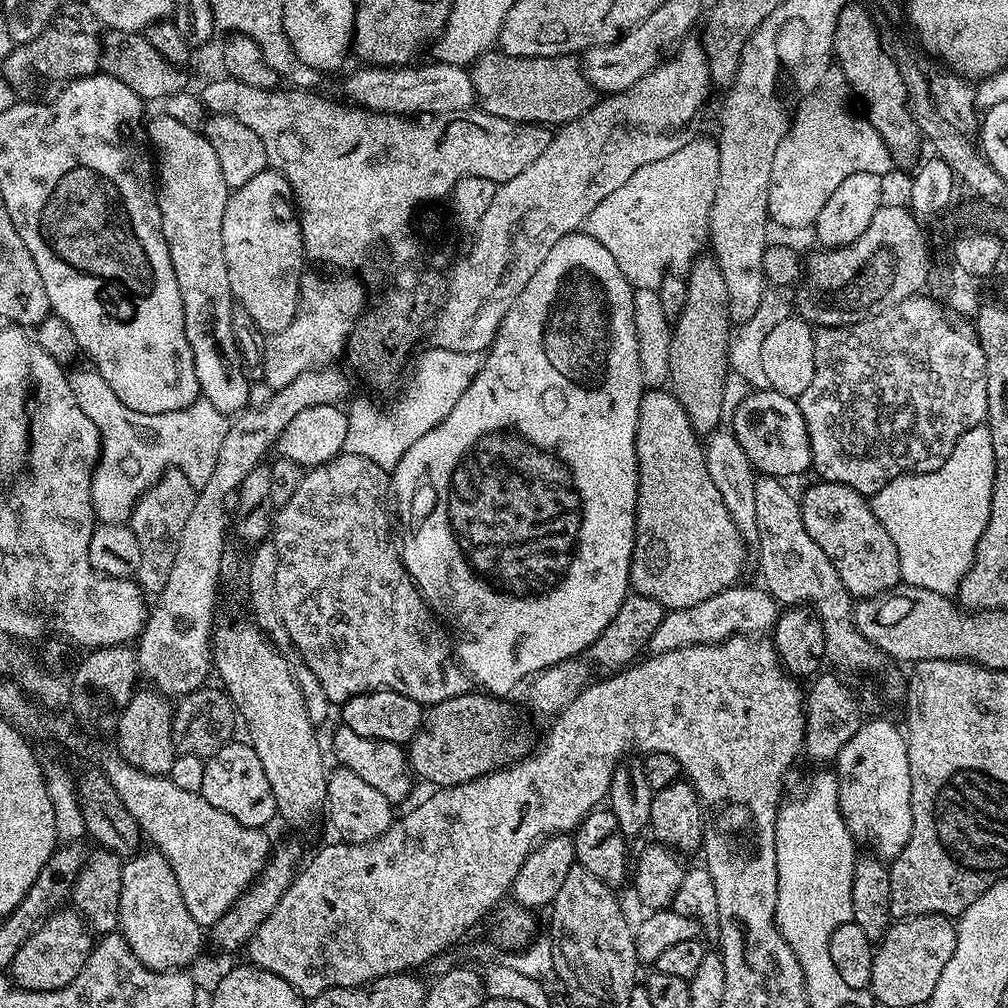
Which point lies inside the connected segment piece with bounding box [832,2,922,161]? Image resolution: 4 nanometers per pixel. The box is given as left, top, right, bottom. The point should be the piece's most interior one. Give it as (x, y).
(871, 75)

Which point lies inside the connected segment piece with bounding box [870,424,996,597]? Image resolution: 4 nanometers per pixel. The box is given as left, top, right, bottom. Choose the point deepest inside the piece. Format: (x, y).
(936, 518)

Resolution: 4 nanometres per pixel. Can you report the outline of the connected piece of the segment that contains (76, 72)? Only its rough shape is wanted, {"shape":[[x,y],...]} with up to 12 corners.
{"shape":[[50,26],[16,44],[2,74],[16,94],[101,71],[91,31]]}

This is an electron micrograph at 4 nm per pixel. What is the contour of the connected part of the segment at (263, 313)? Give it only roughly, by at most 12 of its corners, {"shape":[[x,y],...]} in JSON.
{"shape":[[284,175],[229,195],[233,301],[264,334],[302,304],[304,235]]}

